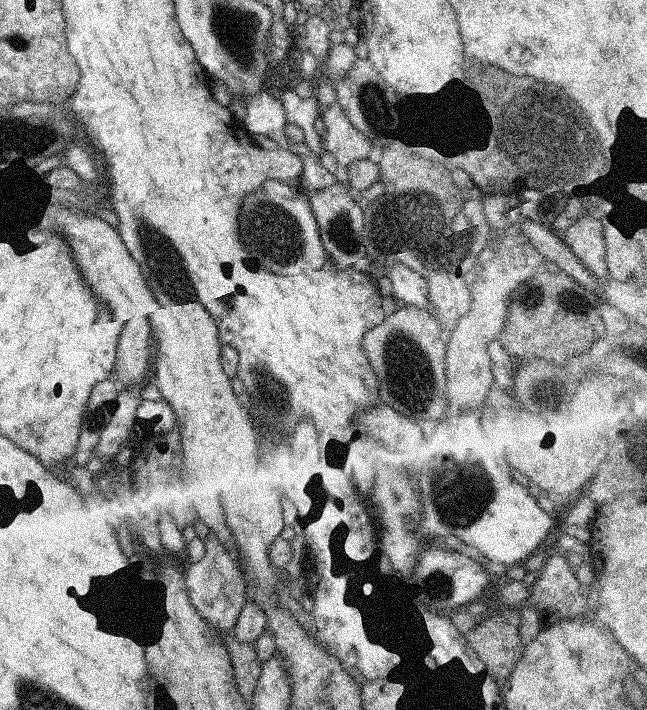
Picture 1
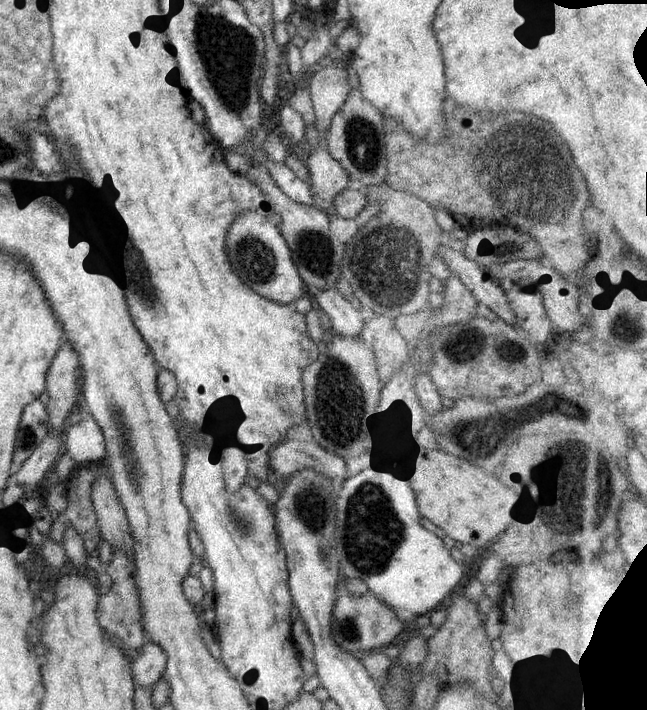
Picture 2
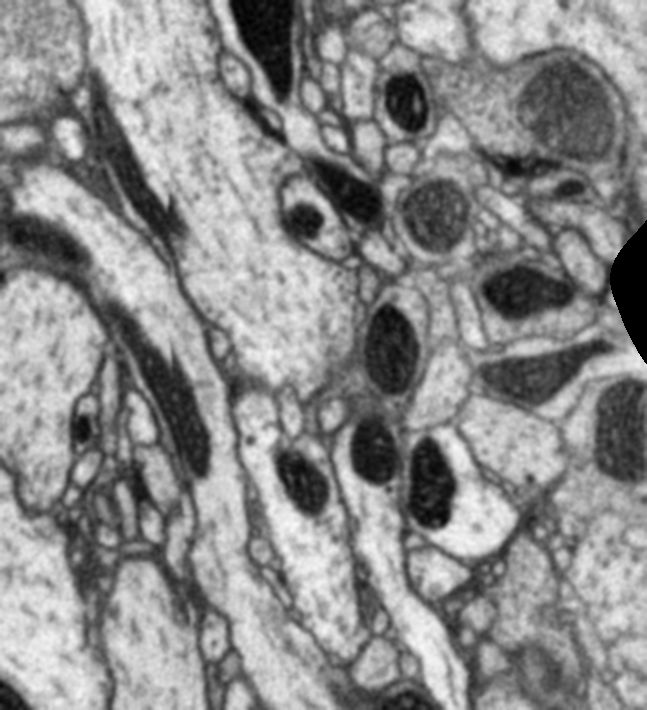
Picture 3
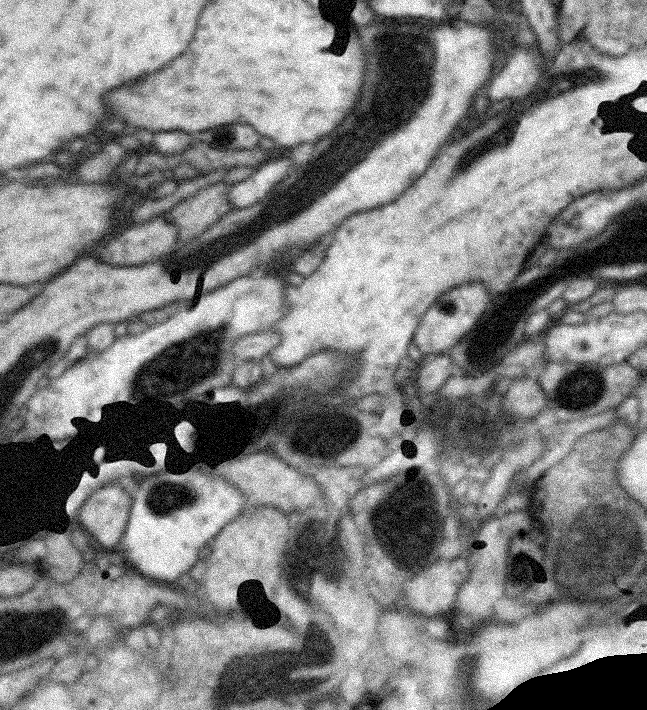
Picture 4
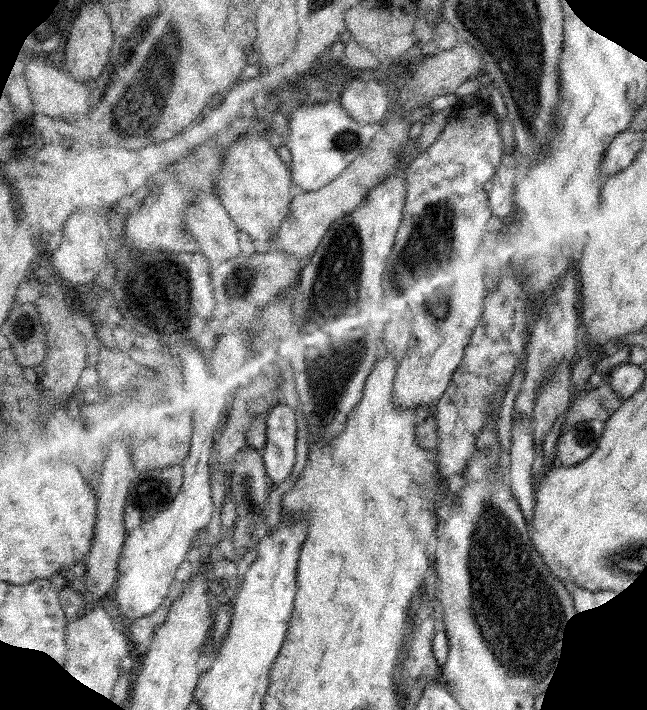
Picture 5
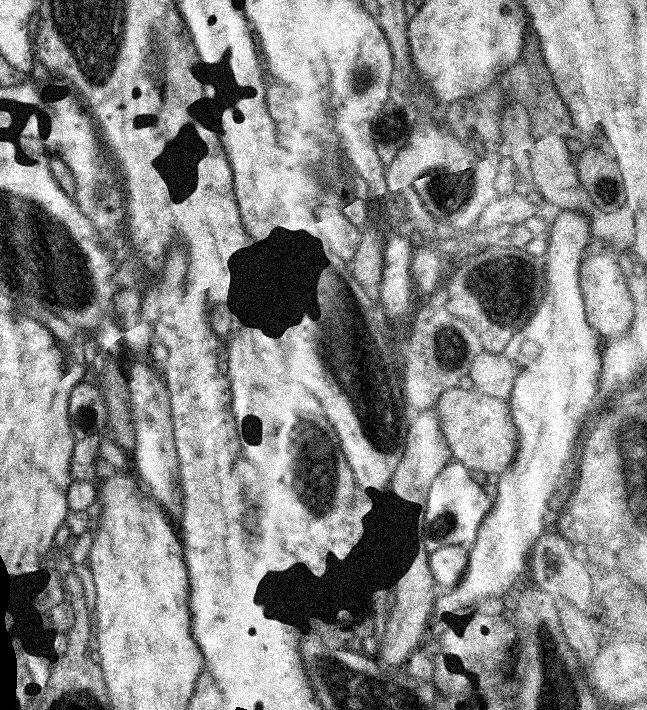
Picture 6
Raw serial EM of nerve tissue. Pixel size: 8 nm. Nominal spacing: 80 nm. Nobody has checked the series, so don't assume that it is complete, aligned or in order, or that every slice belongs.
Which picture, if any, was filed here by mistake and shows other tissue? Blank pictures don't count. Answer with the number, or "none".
none

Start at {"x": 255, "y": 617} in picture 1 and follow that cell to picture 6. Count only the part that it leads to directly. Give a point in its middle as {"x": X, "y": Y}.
{"x": 206, "y": 701}

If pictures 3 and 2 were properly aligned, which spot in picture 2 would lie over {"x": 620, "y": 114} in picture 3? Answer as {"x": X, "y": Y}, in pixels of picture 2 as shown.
{"x": 578, "y": 175}

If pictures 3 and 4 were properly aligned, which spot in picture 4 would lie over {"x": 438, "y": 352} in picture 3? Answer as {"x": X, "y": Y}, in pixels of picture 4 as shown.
{"x": 324, "y": 485}

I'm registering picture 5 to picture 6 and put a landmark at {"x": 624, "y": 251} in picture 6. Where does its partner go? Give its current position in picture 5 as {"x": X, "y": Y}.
{"x": 44, "y": 262}

